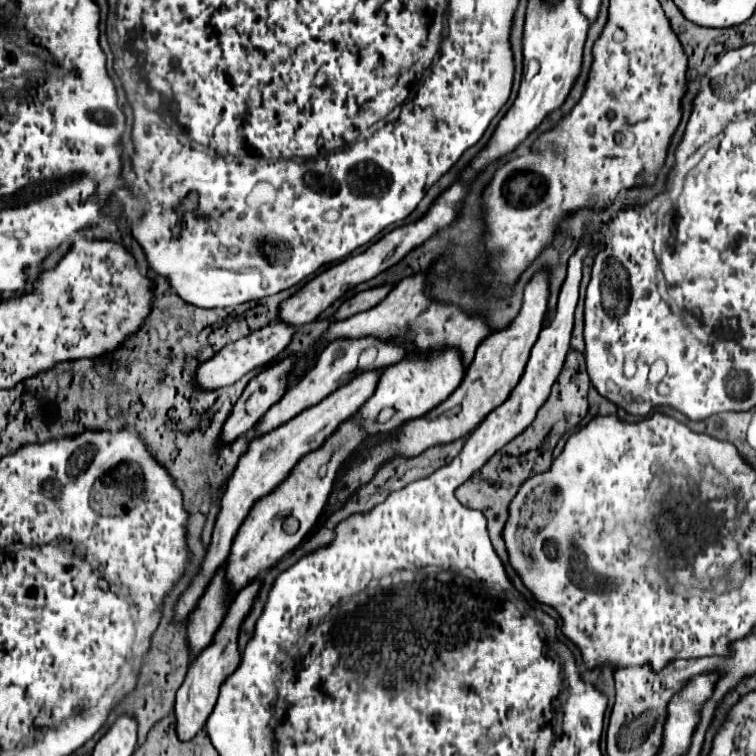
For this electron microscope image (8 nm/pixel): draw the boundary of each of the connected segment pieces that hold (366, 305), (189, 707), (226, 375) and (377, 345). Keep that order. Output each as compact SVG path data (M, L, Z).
M384 285L384 287L374 287L374 289L368 289L368 291L362 291L350 299L346 299L338 311L334 313L334 321L342 321L342 319L348 319L356 313L362 313L362 311L368 311L372 309L374 305L378 305L390 291L392 287L390 285Z
M256 577L254 581L250 581L244 589L240 589L232 603L228 605L228 611L224 615L224 621L220 623L212 643L208 647L204 647L198 655L192 657L190 661L190 667L188 667L188 673L186 673L186 679L184 683L180 685L178 693L176 693L176 719L178 719L178 737L182 741L188 741L192 739L206 723L208 715L212 713L214 709L214 703L218 699L218 691L220 691L220 685L238 669L240 665L240 651L238 651L238 631L240 631L240 625L244 623L244 619L248 617L256 597L258 597L258 591L262 587L262 577Z
M272 323L272 325L266 325L266 327L250 333L244 339L228 343L214 357L210 357L208 361L204 361L204 363L198 365L198 369L196 369L196 385L198 385L198 389L202 389L202 391L214 391L214 389L220 389L220 387L234 385L248 371L266 365L278 353L282 353L286 349L286 345L290 343L292 333L294 333L294 327L288 327L284 323Z
M340 339L340 341L330 343L330 345L320 353L316 365L314 365L298 383L294 383L294 385L284 393L284 397L282 397L278 403L274 403L274 405L264 413L264 417L258 421L258 425L256 425L256 429L254 429L254 433L252 433L250 439L260 437L260 435L266 435L268 431L272 431L272 429L284 425L286 421L294 419L294 415L302 413L302 411L308 409L308 407L318 405L318 403L320 403L324 397L328 397L332 391L336 391L338 387L350 383L358 373L364 371L364 369L358 367L358 357L360 357L360 353L362 353L364 349L368 349L368 347L374 347L374 349L378 351L378 355L376 355L374 363L368 367L368 371L386 369L386 367L398 363L400 359L404 359L404 355L406 355L404 347L398 347L398 345L394 345L394 343L380 343L378 339Z

